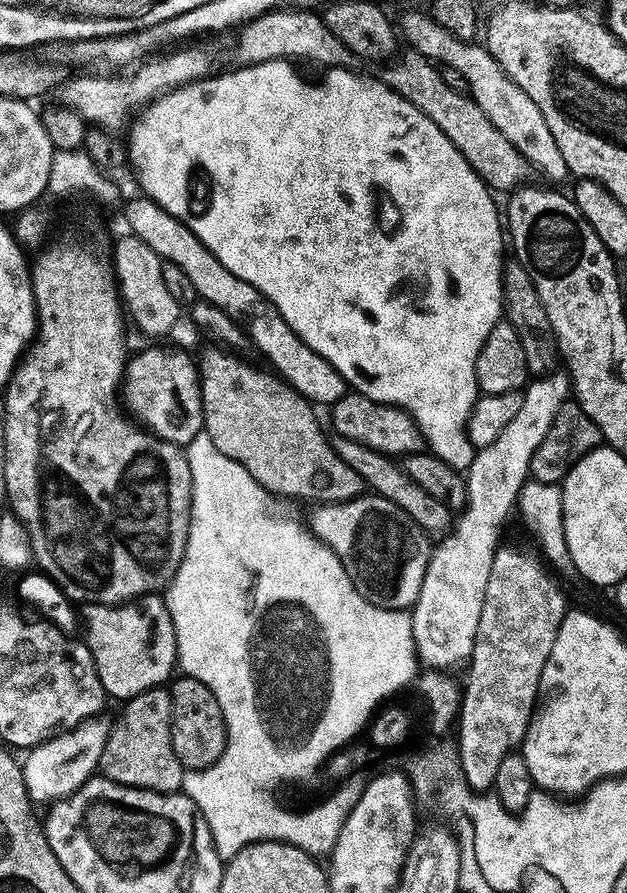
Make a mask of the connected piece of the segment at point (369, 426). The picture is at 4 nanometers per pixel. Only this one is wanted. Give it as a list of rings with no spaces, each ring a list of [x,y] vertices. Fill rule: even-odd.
[[[350,390],[330,406],[330,412],[331,431],[336,436],[350,438],[350,442],[362,442],[362,446],[370,446],[370,450],[378,450],[384,456],[403,458],[425,451],[424,435],[404,408],[395,408],[392,404],[383,404]]]

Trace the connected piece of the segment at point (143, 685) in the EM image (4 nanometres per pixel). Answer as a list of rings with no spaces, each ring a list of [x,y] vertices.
[[[149,594],[137,596],[126,604],[84,604],[84,636],[90,654],[94,658],[94,666],[98,670],[98,678],[102,682],[105,693],[119,702],[127,702],[151,688],[167,685],[173,679],[176,659],[176,631],[170,618],[168,601],[163,595]]]

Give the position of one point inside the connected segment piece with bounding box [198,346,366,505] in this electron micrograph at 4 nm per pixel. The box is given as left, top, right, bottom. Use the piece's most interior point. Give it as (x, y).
(255, 417)

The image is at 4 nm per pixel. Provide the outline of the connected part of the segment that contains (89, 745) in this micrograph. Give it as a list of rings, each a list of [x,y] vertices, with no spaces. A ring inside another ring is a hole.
[[[100,719],[83,720],[77,728],[61,731],[27,749],[25,756],[28,757],[23,757],[22,771],[28,798],[33,805],[48,806],[57,800],[63,800],[70,793],[78,791],[91,776],[97,775],[102,750],[110,731],[109,721]]]

